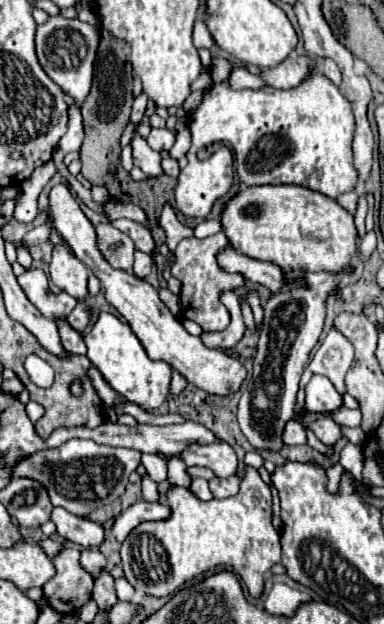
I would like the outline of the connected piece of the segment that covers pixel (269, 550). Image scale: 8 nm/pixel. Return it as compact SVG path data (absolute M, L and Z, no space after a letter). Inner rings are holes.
M245 468L241 488L231 498L203 502L189 488L171 488L165 498L171 508L169 518L139 524L121 546L121 568L129 584L141 594L169 596L187 580L219 566L235 570L243 578L249 596L259 598L263 592L263 572L279 562L281 544L279 532L273 526L271 488L259 478L257 470ZM193 564L197 564L197 574Z

